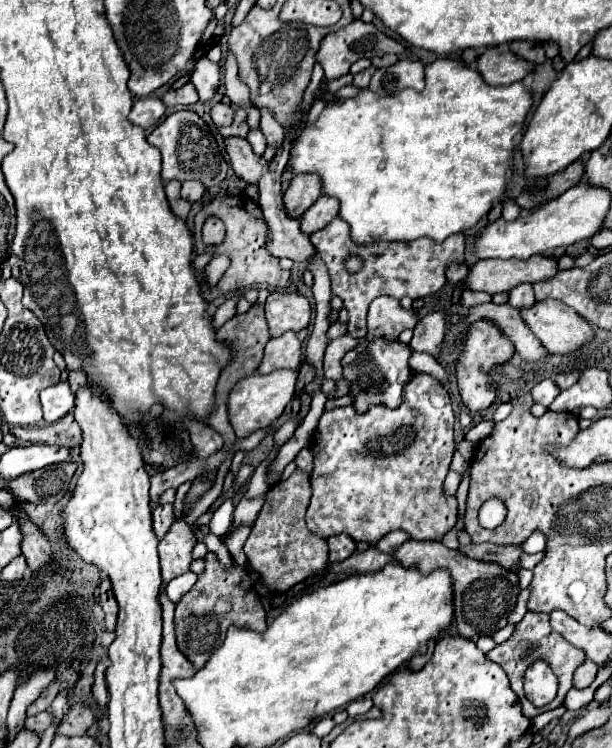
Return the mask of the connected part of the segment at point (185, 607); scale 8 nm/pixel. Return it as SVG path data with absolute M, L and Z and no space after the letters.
M208 552L204 558L204 572L198 576L196 584L180 598L176 604L176 638L178 638L178 650L196 666L202 668L214 648L218 648L218 642L224 640L226 630L230 624L250 628L256 632L266 630L266 612L256 596L256 590L250 586L250 574L246 568L232 564L222 566L216 558L216 554Z

